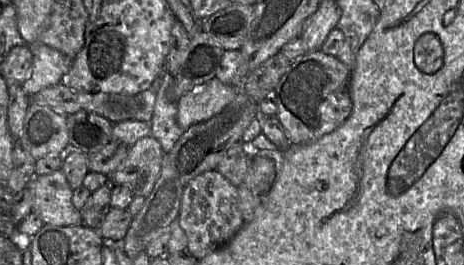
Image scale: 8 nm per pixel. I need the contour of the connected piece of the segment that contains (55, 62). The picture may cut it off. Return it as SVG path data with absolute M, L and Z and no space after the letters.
M39 41L28 46L31 47L33 55L32 73L22 86L32 96L61 83L69 73L73 59Z

